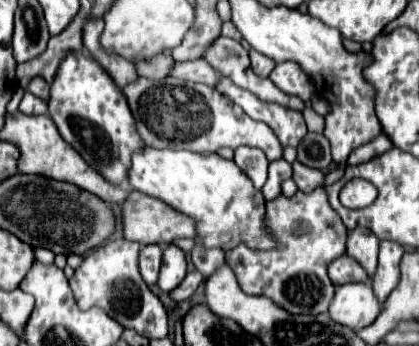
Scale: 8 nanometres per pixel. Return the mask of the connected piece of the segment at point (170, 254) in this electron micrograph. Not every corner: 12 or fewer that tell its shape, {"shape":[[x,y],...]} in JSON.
{"shape":[[163,250],[157,286],[171,292],[187,274],[183,250]]}

